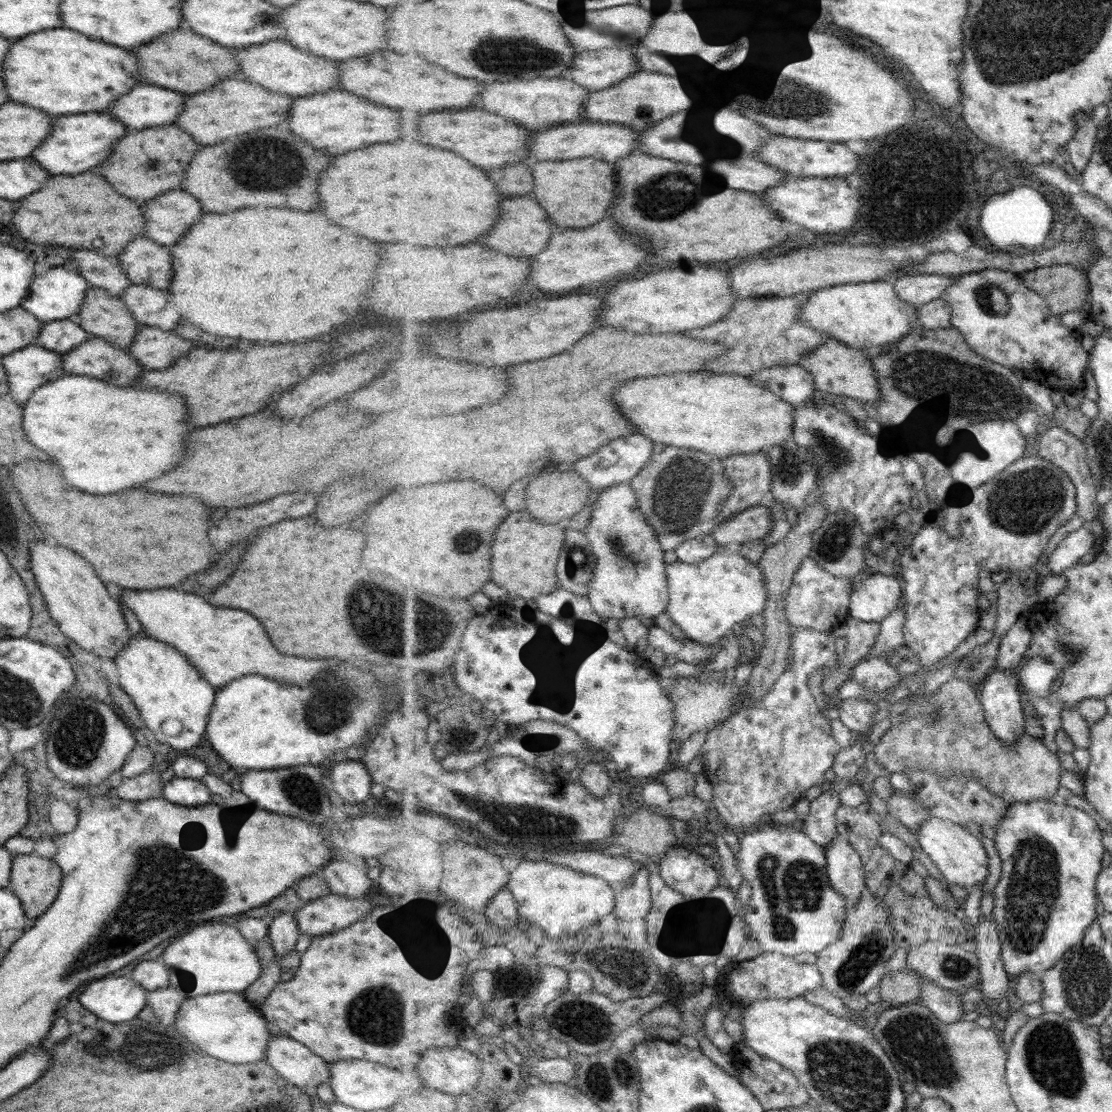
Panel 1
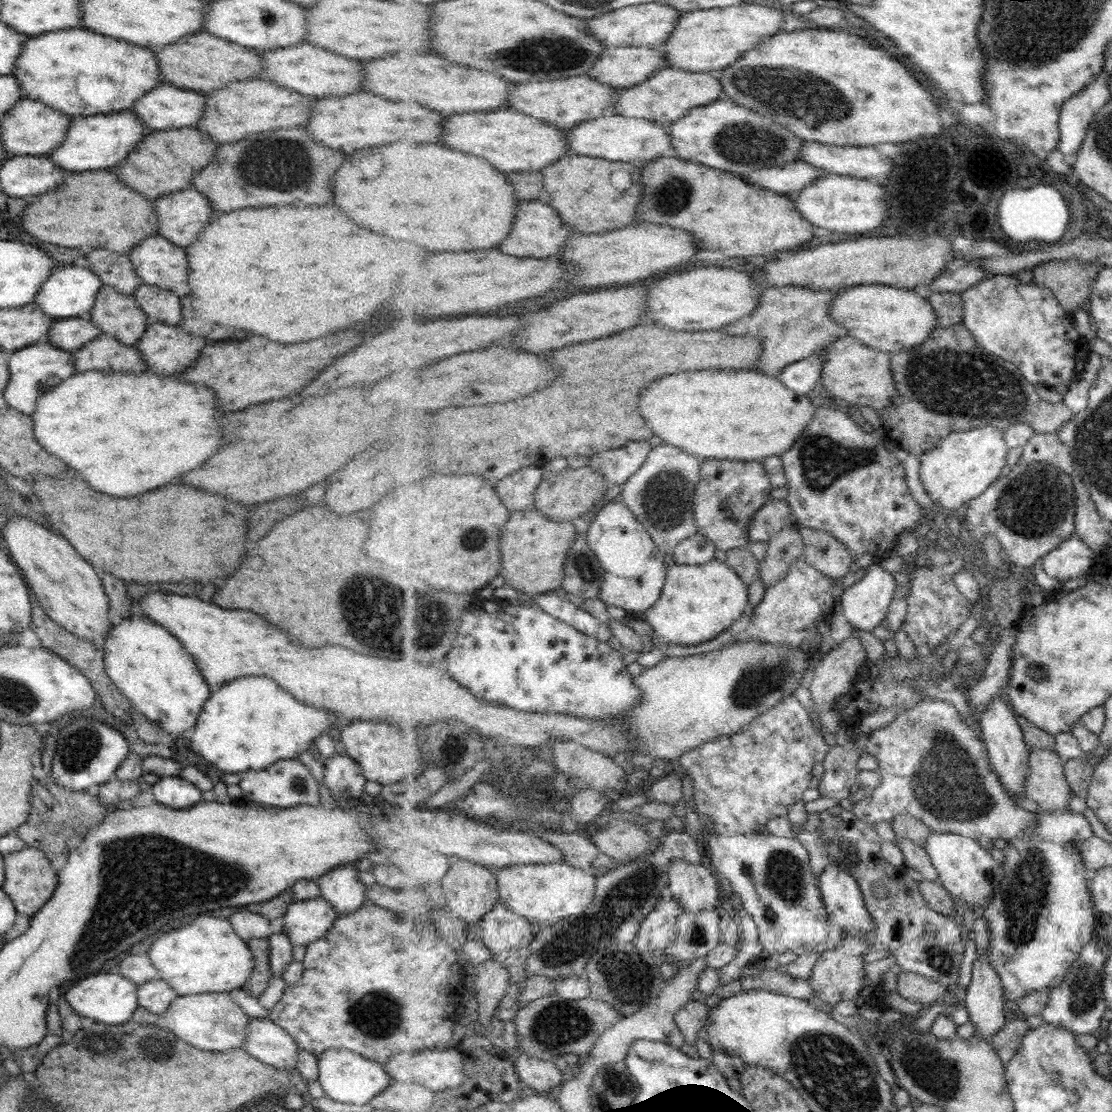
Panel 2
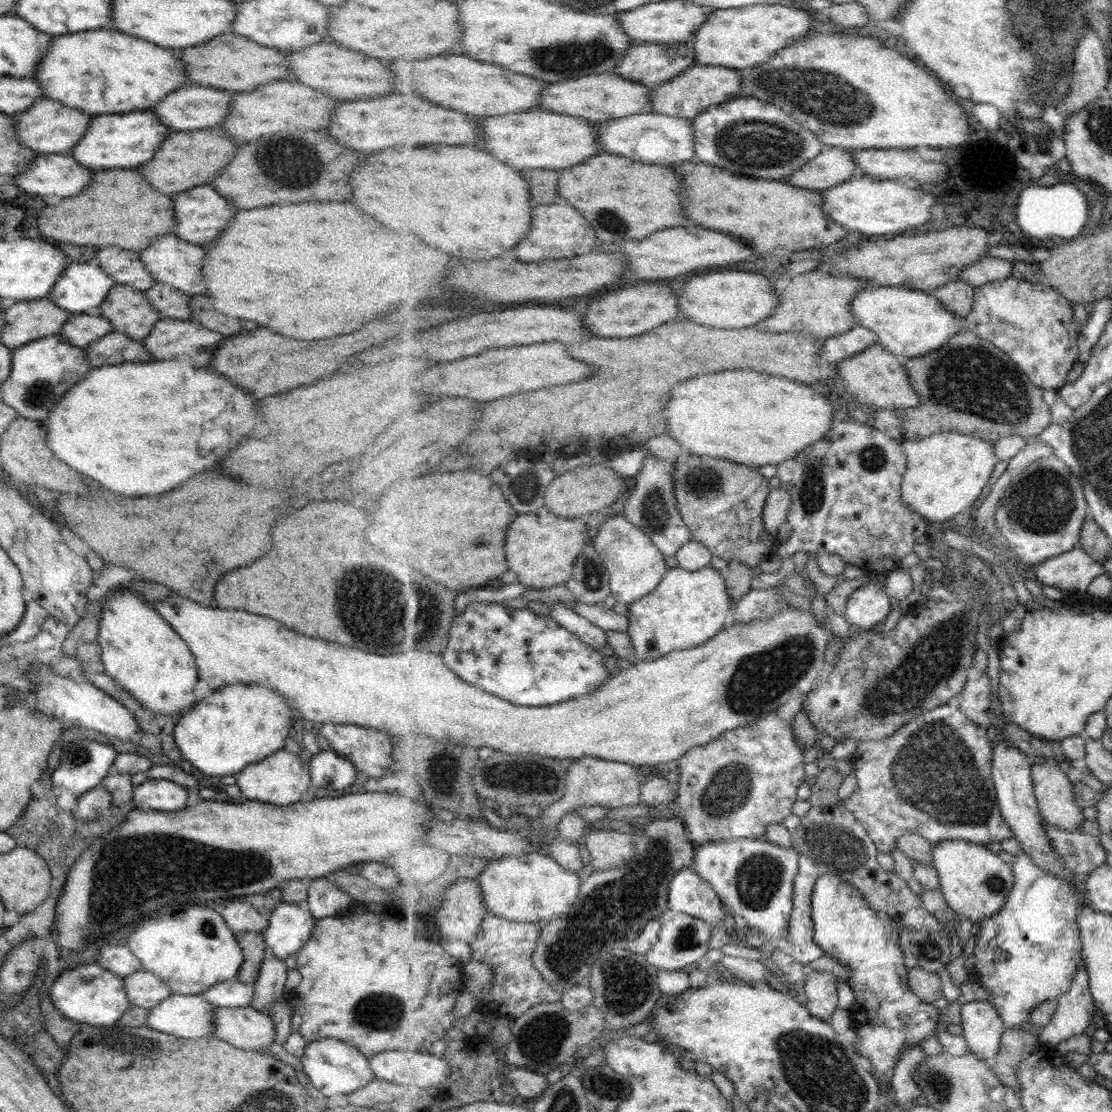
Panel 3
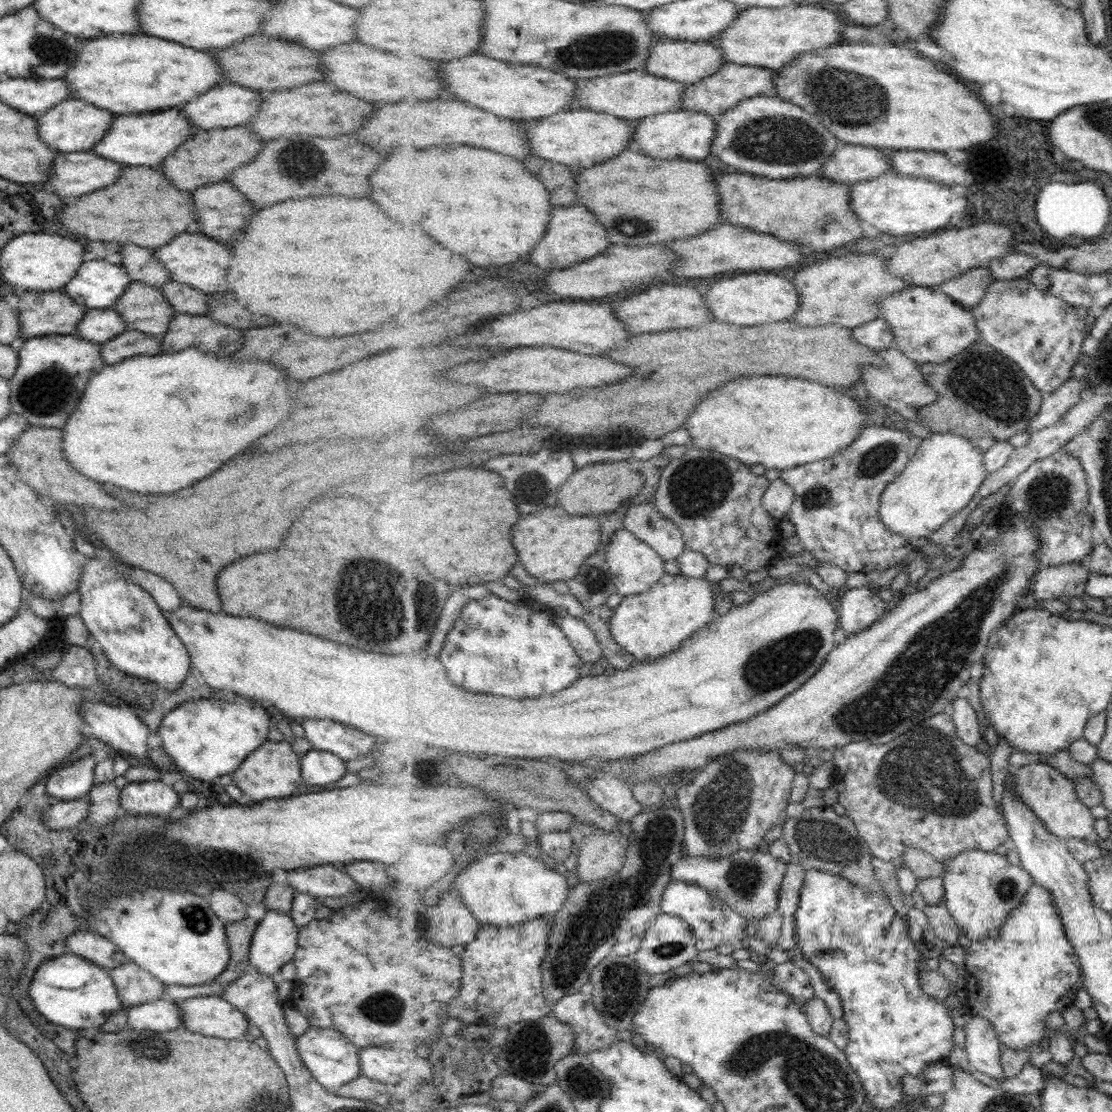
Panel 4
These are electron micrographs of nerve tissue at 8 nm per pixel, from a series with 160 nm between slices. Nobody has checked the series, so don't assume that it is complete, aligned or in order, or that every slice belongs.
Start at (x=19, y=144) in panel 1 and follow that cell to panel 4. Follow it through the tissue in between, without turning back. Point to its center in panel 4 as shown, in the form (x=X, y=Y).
(x=76, y=126)

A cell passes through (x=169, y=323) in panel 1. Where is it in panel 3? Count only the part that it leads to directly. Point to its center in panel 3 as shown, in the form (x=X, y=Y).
(x=175, y=305)

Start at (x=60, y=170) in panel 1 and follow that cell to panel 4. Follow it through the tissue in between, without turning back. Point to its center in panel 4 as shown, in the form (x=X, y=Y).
(x=145, y=139)

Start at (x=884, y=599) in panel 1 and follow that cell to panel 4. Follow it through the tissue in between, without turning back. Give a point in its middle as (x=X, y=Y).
(x=861, y=608)

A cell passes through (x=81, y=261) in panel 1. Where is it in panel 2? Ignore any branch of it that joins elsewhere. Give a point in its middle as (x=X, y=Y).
(x=111, y=269)

